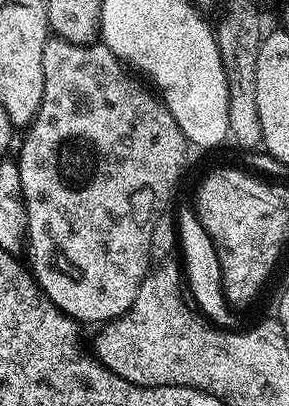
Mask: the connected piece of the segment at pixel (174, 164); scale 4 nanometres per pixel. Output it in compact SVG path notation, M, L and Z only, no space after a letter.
M53 36L46 43L42 51L42 71L44 72L44 86L42 87L42 103L38 107L36 117L27 126L24 142L20 145L18 160L22 187L24 188L24 202L28 216L28 235L26 238L26 254L28 253L27 268L30 270L45 295L54 302L62 312L77 323L96 321L107 323L123 315L134 303L134 295L138 295L138 287L142 287L142 279L148 273L150 262L153 260L150 251L150 231L154 231L154 223L160 214L169 208L168 200L184 173L184 164L188 161L190 142L185 137L182 127L170 115L164 102L157 99L151 92L147 93L141 82L122 64L119 57L111 53L102 43L81 43L69 41L66 37Z

